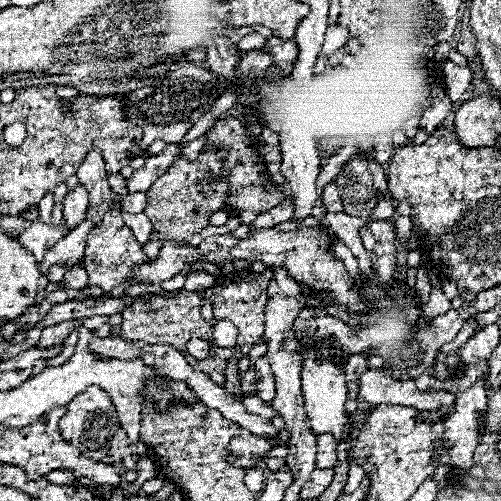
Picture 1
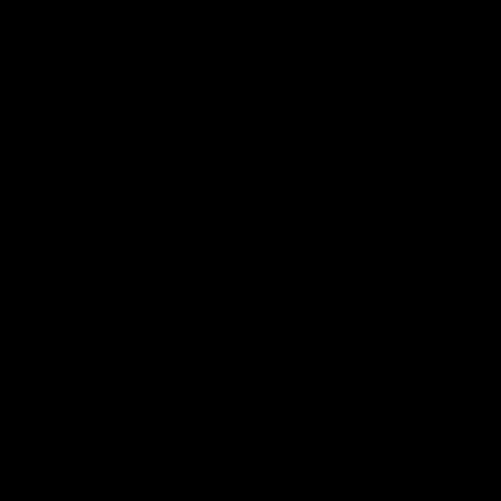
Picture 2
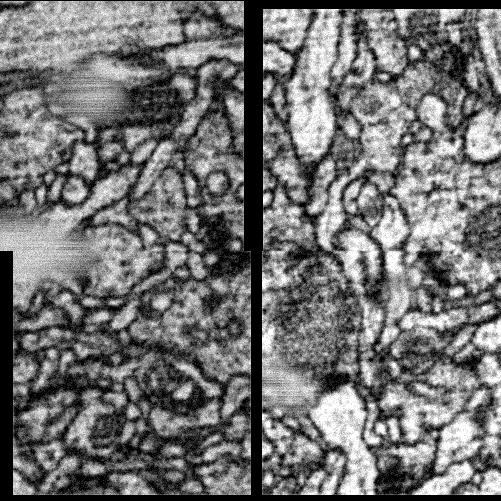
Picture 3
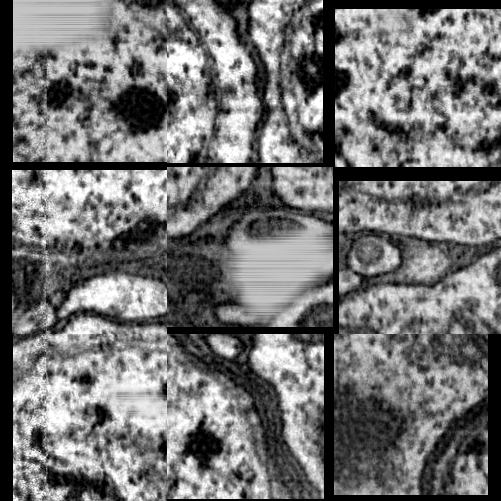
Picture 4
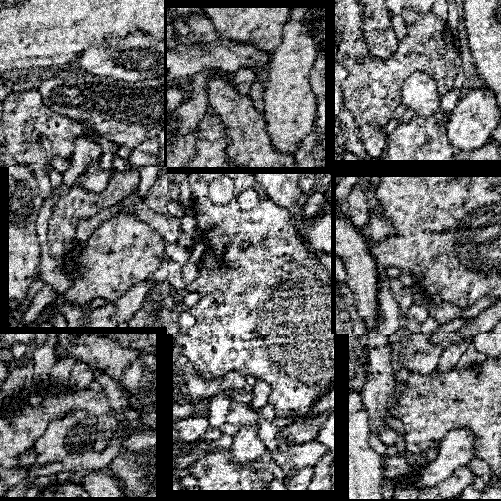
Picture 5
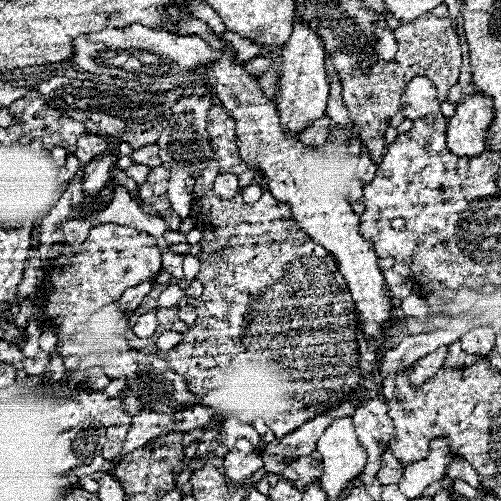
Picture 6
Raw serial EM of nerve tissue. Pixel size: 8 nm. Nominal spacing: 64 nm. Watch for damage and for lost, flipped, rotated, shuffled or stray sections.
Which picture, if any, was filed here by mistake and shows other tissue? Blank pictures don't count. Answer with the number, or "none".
4

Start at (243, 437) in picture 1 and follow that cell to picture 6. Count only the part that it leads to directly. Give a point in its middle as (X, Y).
(241, 462)

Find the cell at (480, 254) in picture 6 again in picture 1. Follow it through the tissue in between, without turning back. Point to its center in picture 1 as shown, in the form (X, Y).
(476, 223)

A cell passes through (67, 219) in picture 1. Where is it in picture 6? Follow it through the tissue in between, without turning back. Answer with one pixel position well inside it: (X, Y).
(96, 174)

